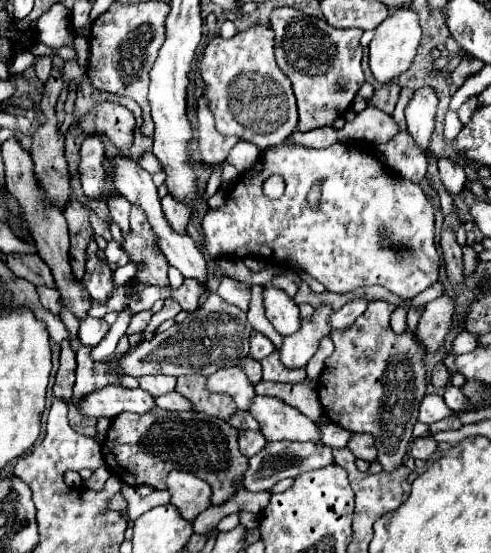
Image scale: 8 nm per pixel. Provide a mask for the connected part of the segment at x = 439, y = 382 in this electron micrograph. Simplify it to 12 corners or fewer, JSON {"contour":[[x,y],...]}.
{"contour":[[440,363],[432,371],[430,383],[444,389],[450,381],[448,369]]}

